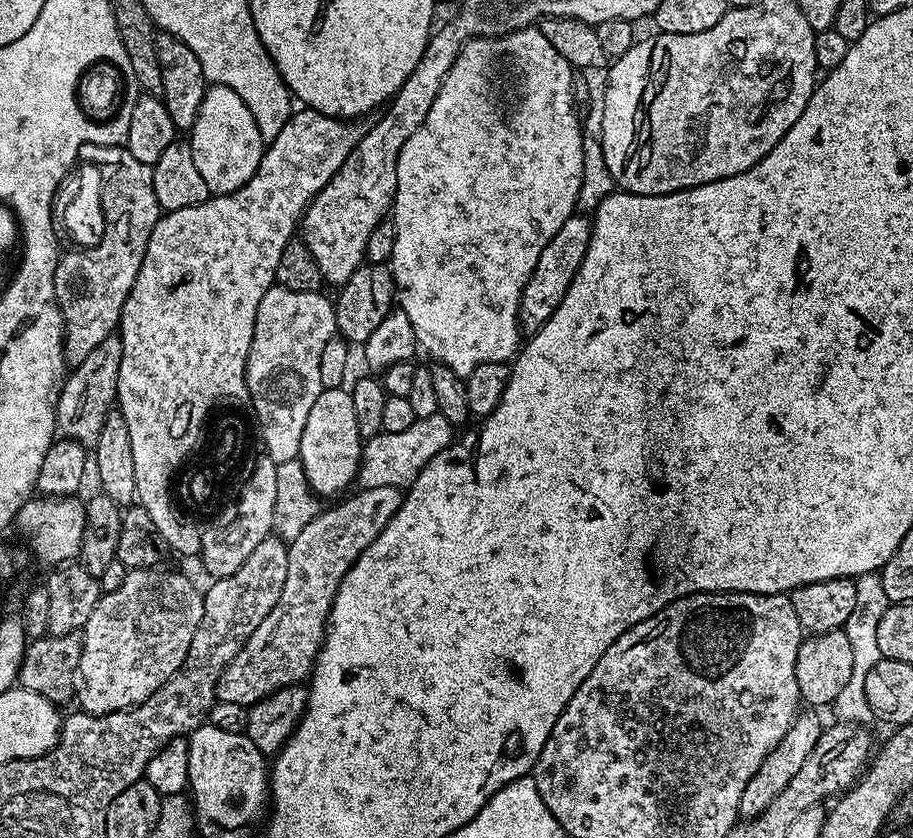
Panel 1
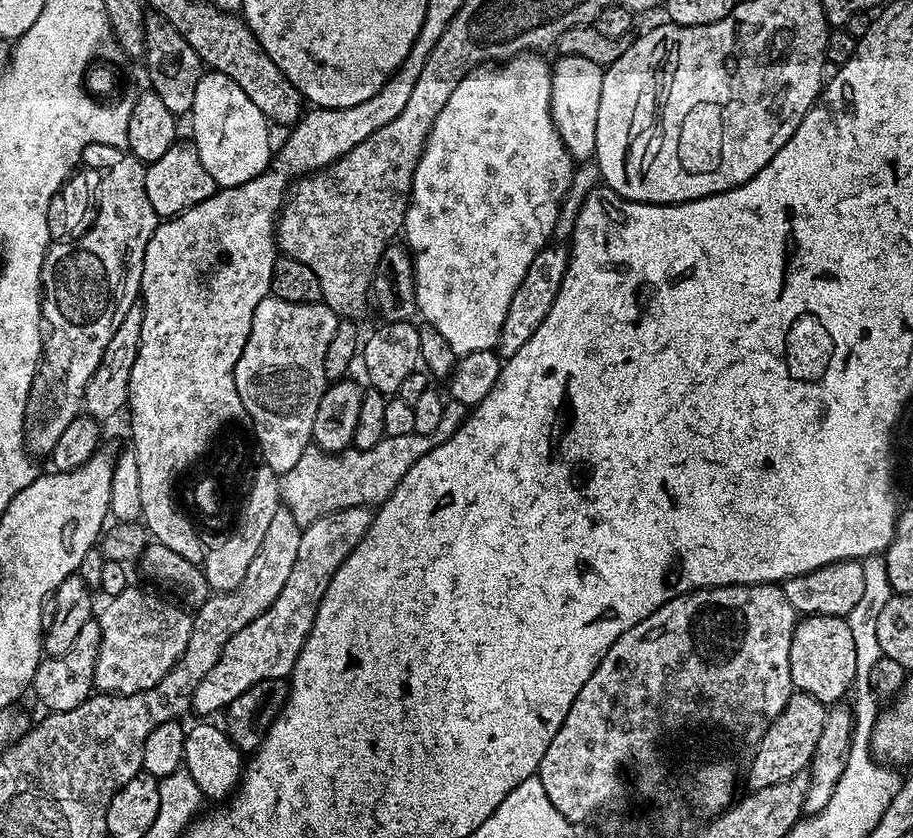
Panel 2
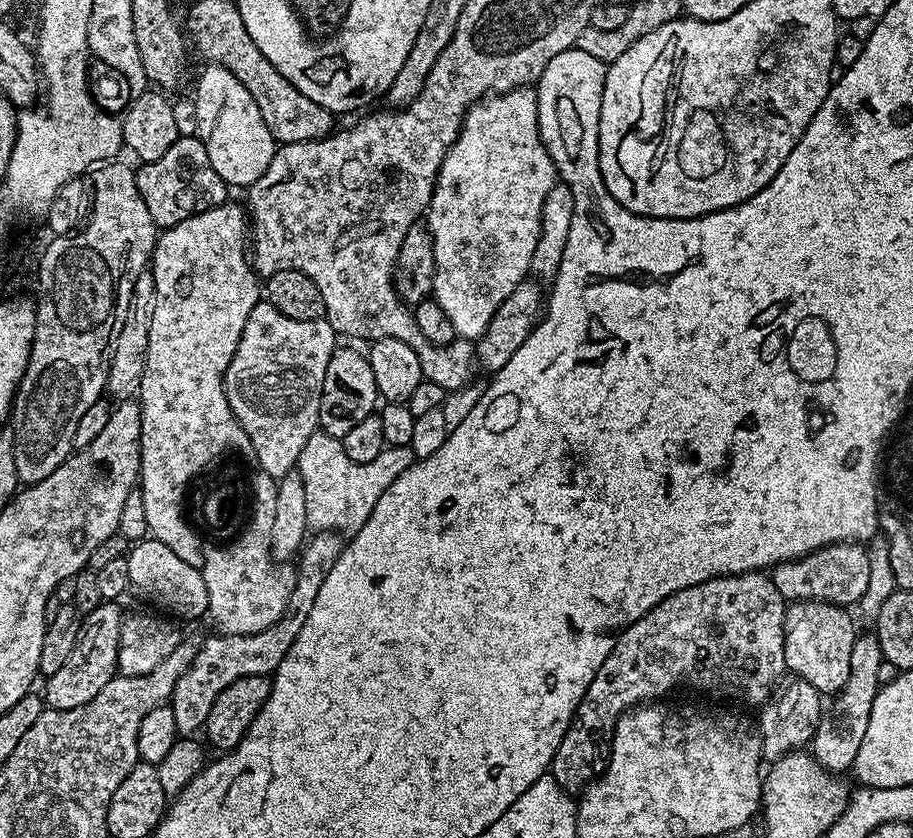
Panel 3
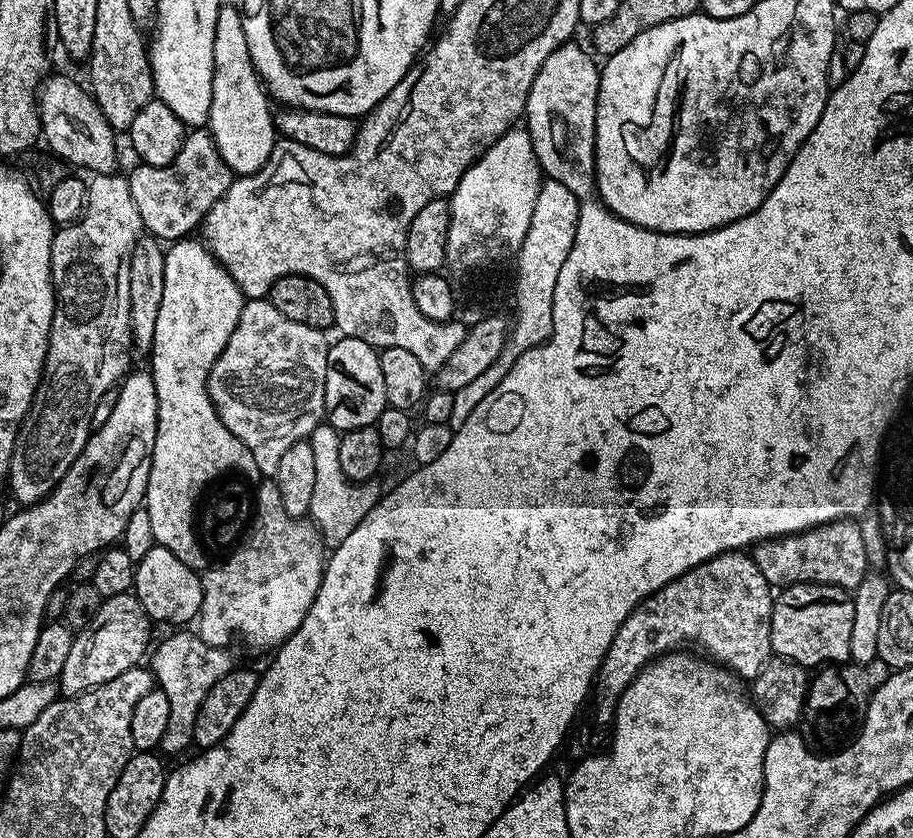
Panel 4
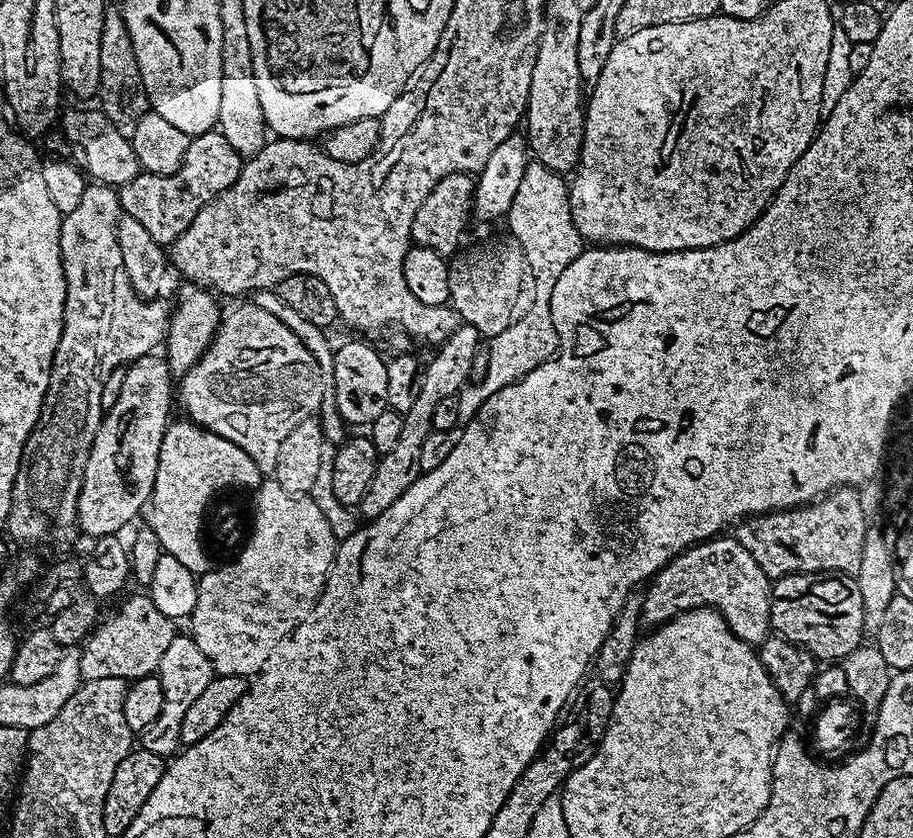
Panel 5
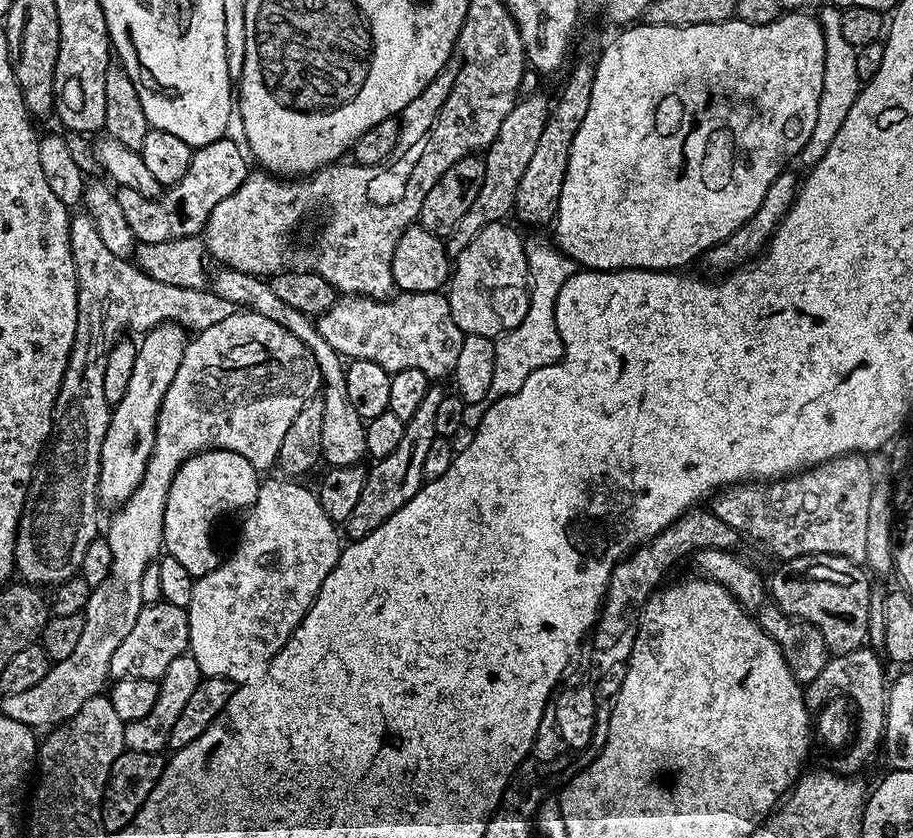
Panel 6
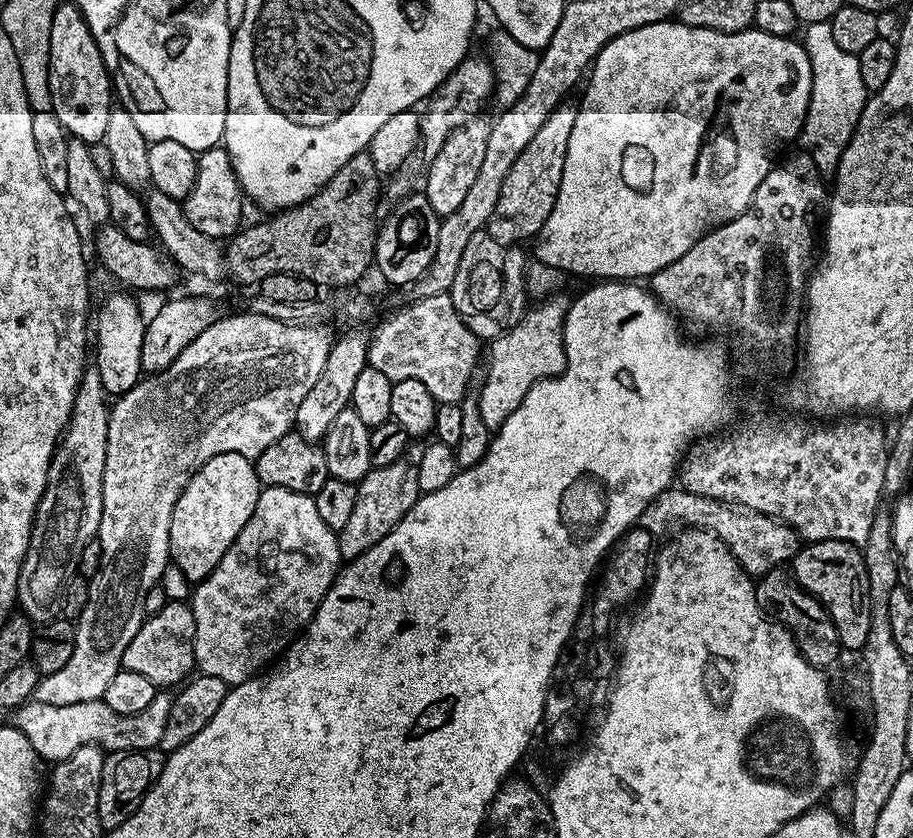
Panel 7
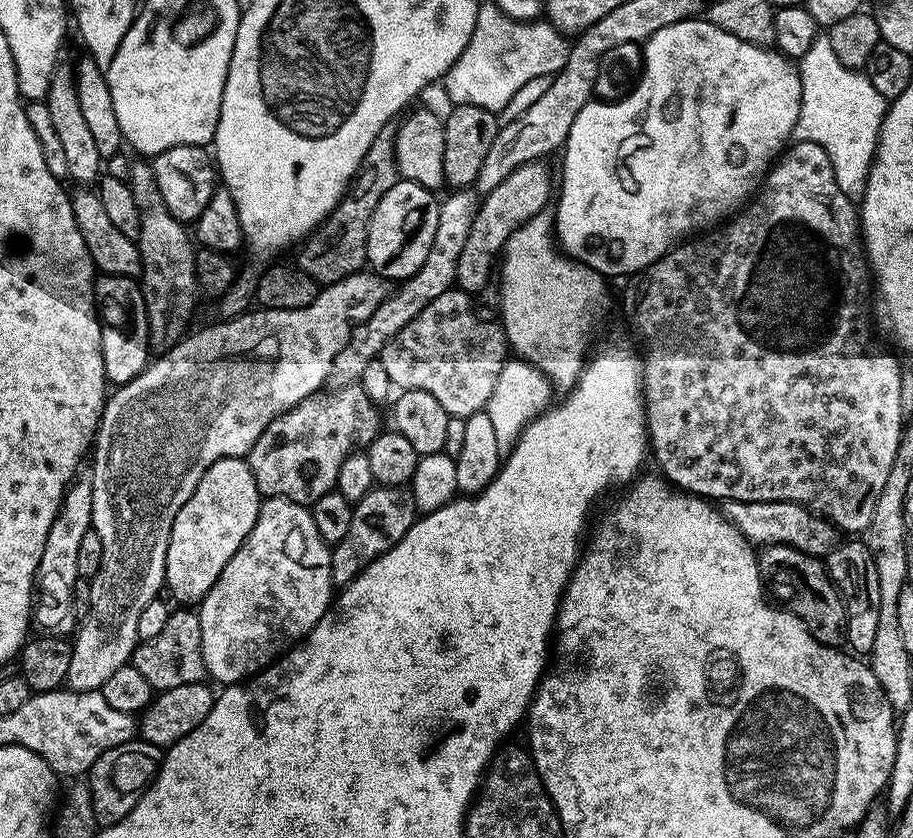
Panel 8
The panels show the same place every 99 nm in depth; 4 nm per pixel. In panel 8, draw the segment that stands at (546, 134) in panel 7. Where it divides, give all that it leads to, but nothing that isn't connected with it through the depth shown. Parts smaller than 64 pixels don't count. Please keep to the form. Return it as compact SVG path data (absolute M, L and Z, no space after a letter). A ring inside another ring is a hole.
M531 160L529 164L523 164L514 170L505 178L498 186L494 186L494 190L488 192L483 199L479 201L476 218L470 228L470 238L466 238L466 246L462 248L462 258L458 258L458 270L456 271L456 284L459 291L469 294L477 294L488 284L488 279L493 279L494 268L492 272L492 259L499 257L508 240L518 231L518 229L530 218L541 215L545 211L544 208L548 204L548 199L554 196L554 176L548 173L547 163Z

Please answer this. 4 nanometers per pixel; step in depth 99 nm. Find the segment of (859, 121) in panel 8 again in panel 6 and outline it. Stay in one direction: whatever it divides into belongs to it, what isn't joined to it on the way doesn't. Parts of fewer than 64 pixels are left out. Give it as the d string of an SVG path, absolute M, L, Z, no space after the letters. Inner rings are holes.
M835 6L821 7L818 12L820 29L826 42L826 62L822 70L822 98L818 98L818 118L814 121L814 134L810 134L810 142L800 151L799 159L805 160L805 165L817 164L826 154L830 142L834 140L834 134L838 134L838 126L846 120L846 114L850 112L850 106L854 104L854 98L859 94L862 81L858 76L857 63L855 61L857 49L846 38L842 38L841 9Z

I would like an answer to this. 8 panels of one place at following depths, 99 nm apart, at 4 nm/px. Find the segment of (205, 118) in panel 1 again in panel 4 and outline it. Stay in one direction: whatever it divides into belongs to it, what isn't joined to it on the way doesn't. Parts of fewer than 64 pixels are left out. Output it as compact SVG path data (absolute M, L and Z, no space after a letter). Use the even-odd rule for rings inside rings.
M225 3L218 14L218 22L214 26L214 82L212 83L212 101L206 125L218 146L218 154L222 154L222 162L236 176L249 176L263 166L274 150L278 133L274 123L273 109L268 109L270 96L262 83L256 67L250 58L250 46L246 42L244 17L235 3Z

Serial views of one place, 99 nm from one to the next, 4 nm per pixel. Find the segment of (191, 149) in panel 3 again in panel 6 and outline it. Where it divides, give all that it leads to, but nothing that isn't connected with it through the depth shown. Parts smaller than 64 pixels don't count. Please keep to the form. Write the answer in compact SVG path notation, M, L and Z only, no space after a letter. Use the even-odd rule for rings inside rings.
M225 138L195 149L186 174L182 174L176 184L167 185L154 200L138 194L138 190L117 187L115 193L118 206L122 209L122 215L126 218L133 237L140 244L149 244L180 240L183 236L200 236L214 206L218 206L222 198L230 198L230 194L234 194L234 190L238 190L238 186L242 186L248 176L249 157L245 149L237 144L231 138Z

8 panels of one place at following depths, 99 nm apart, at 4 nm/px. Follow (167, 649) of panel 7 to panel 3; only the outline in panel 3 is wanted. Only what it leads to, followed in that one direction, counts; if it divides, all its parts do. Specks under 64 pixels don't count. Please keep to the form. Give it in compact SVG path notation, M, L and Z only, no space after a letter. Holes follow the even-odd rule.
M101 602L93 612L83 617L78 634L78 642L74 650L70 650L70 658L66 658L57 672L43 681L42 695L45 705L57 710L74 710L74 706L82 706L106 686L113 676L117 675L118 650L120 649L120 625L122 623L121 605L116 602Z

